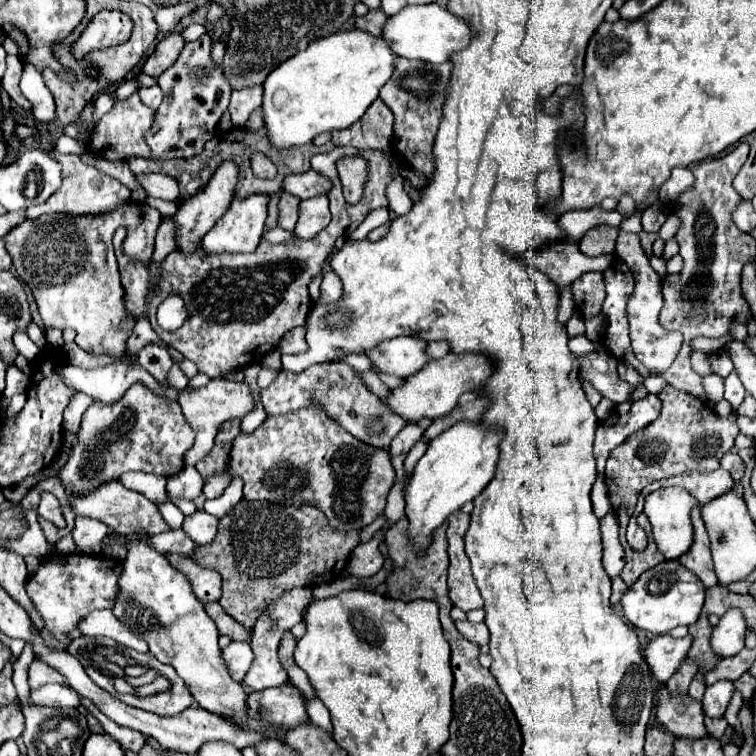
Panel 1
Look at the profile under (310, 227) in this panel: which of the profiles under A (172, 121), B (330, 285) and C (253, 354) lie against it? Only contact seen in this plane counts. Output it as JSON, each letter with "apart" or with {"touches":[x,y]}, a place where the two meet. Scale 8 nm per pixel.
{"A":"apart","B":"apart","C":{"touches":[324,228]}}

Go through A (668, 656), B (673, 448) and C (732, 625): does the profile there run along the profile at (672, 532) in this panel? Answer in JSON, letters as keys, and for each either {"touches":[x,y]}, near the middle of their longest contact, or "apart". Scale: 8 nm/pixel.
{"A":"apart","B":{"touches":[658,550]},"C":"apart"}

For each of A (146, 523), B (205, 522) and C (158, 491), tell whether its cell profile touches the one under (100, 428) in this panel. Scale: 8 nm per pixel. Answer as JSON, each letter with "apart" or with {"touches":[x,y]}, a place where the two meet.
{"A":{"touches":[95,489]},"B":"apart","C":{"touches":[143,472]}}

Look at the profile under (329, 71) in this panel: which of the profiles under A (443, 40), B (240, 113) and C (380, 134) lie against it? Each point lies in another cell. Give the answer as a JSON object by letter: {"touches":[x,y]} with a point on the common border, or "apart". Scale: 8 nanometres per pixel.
{"A":{"touches":[389,46]},"B":{"touches":[262,96]},"C":{"touches":[357,119]}}

